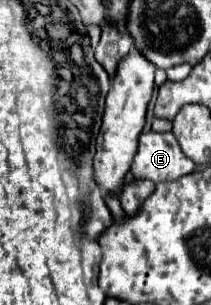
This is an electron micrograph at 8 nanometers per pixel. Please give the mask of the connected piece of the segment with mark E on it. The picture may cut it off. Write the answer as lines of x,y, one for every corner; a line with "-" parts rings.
149,131
139,135
139,149
131,165
131,173
137,179
149,179
153,183
175,181
193,169
195,163
185,157
171,133

